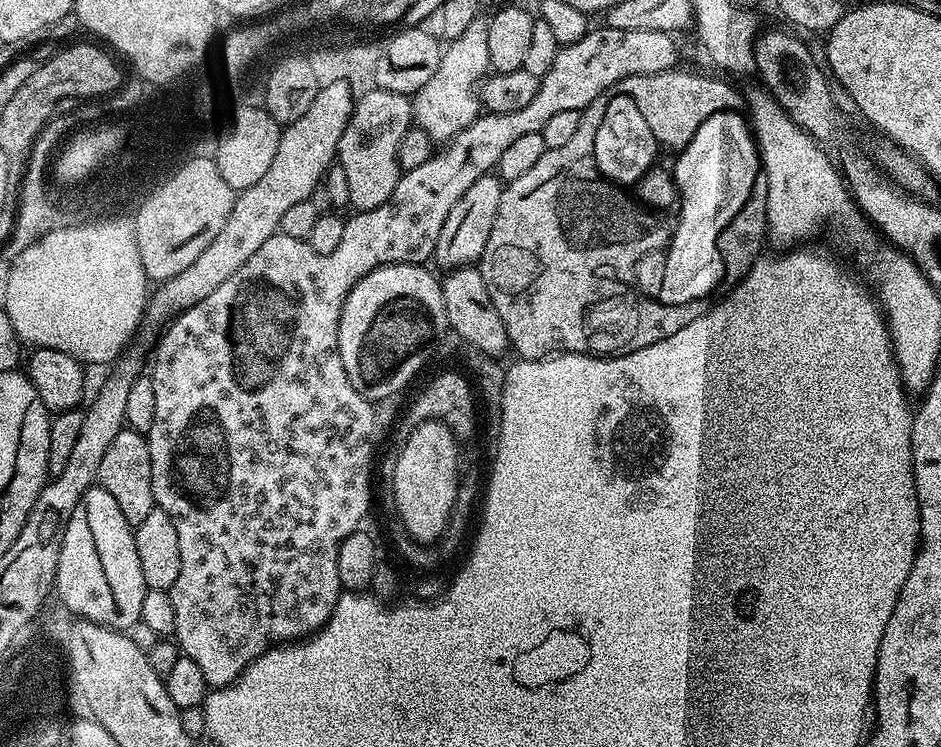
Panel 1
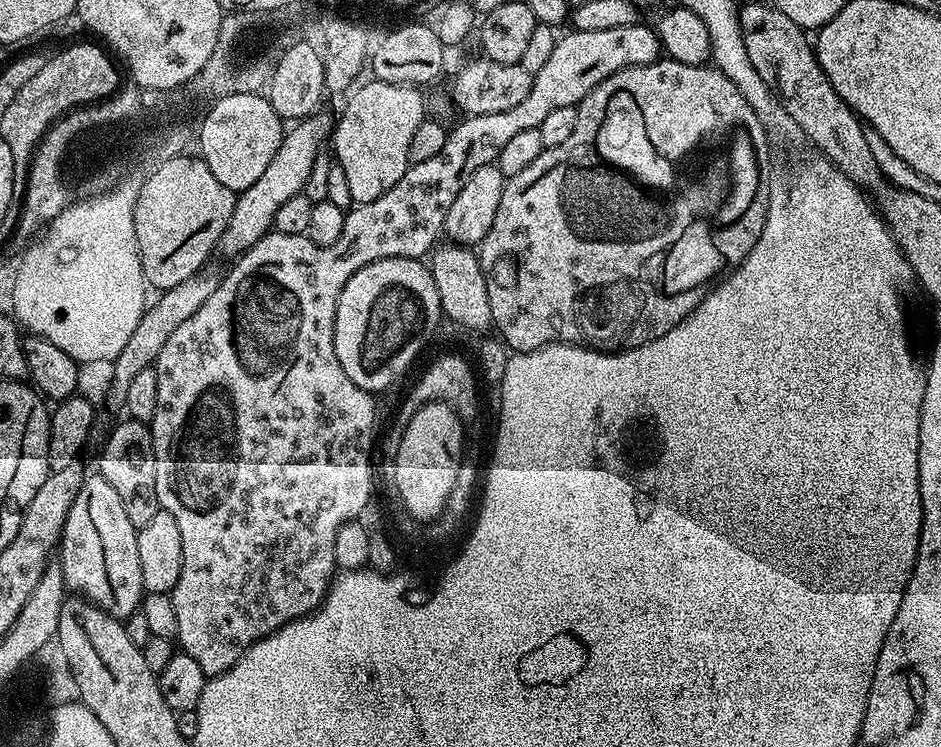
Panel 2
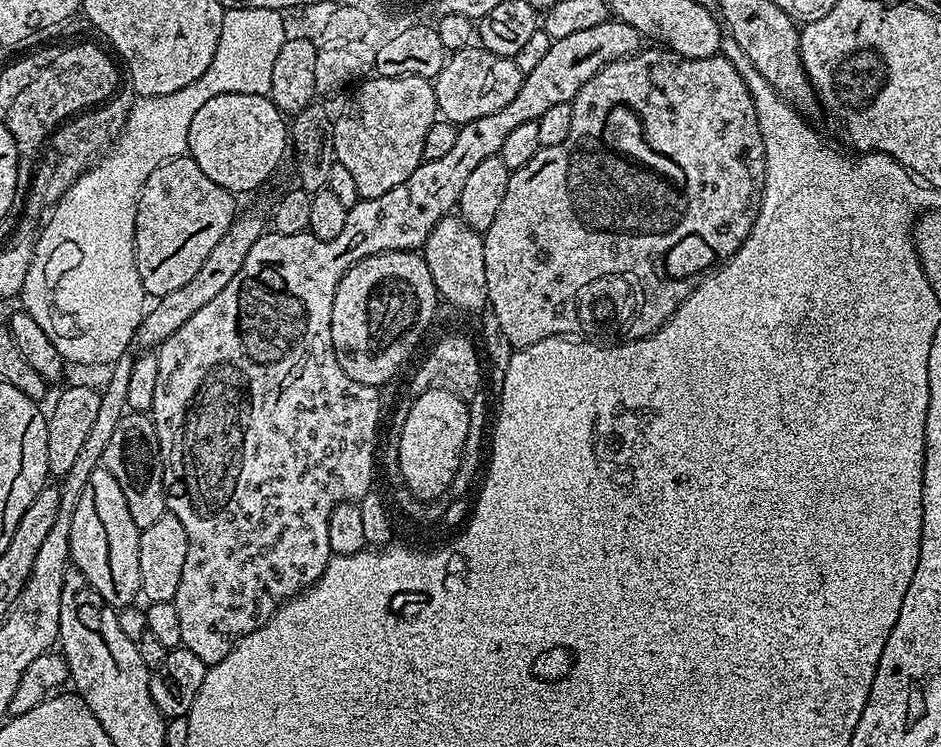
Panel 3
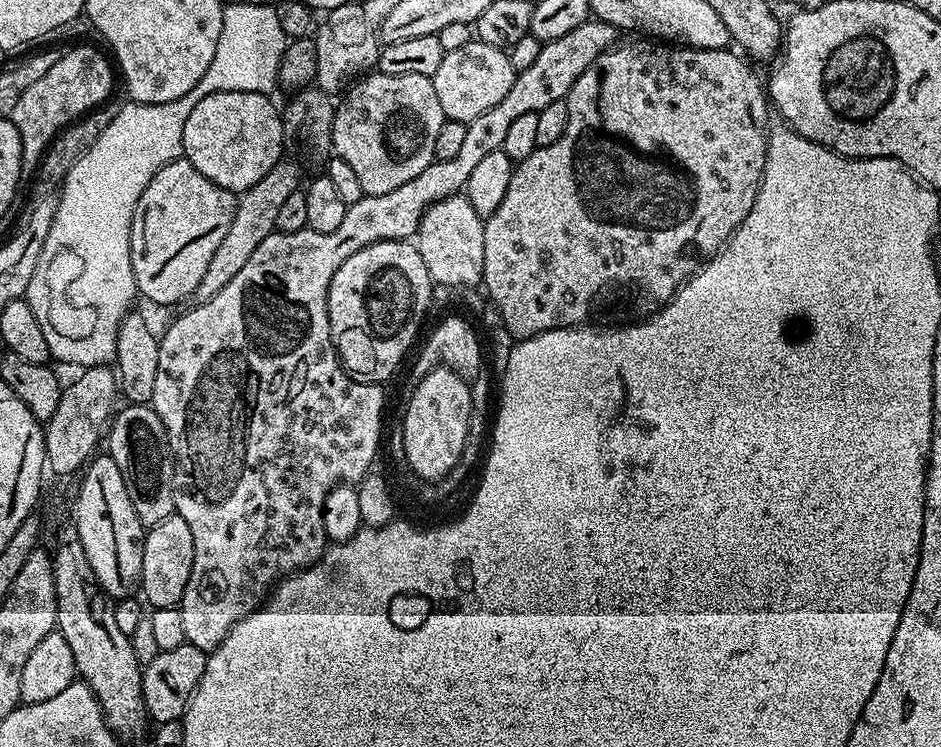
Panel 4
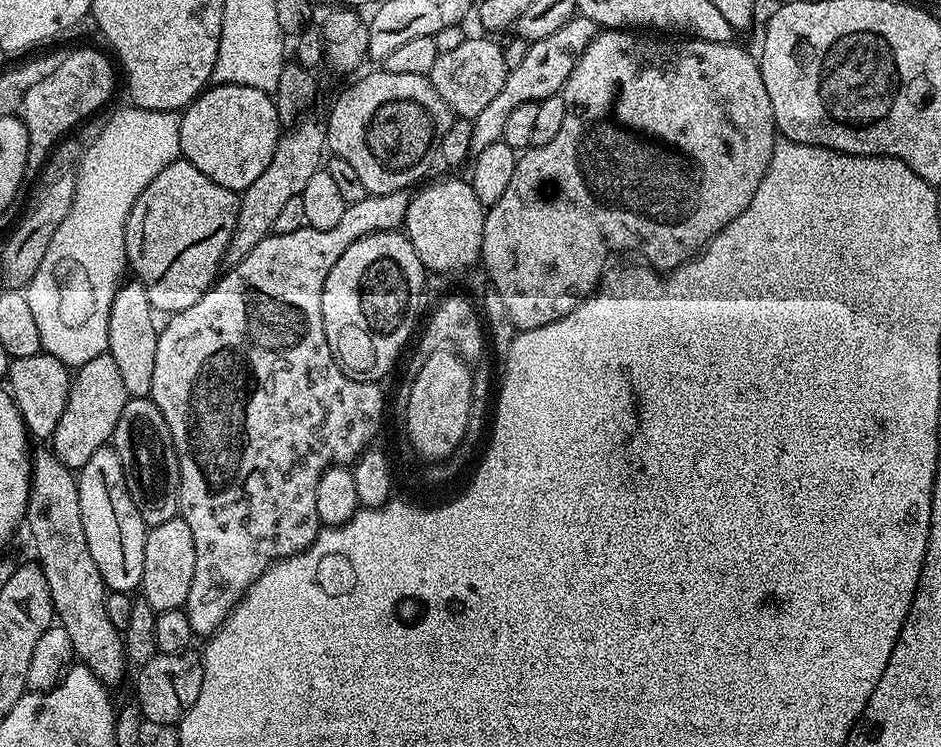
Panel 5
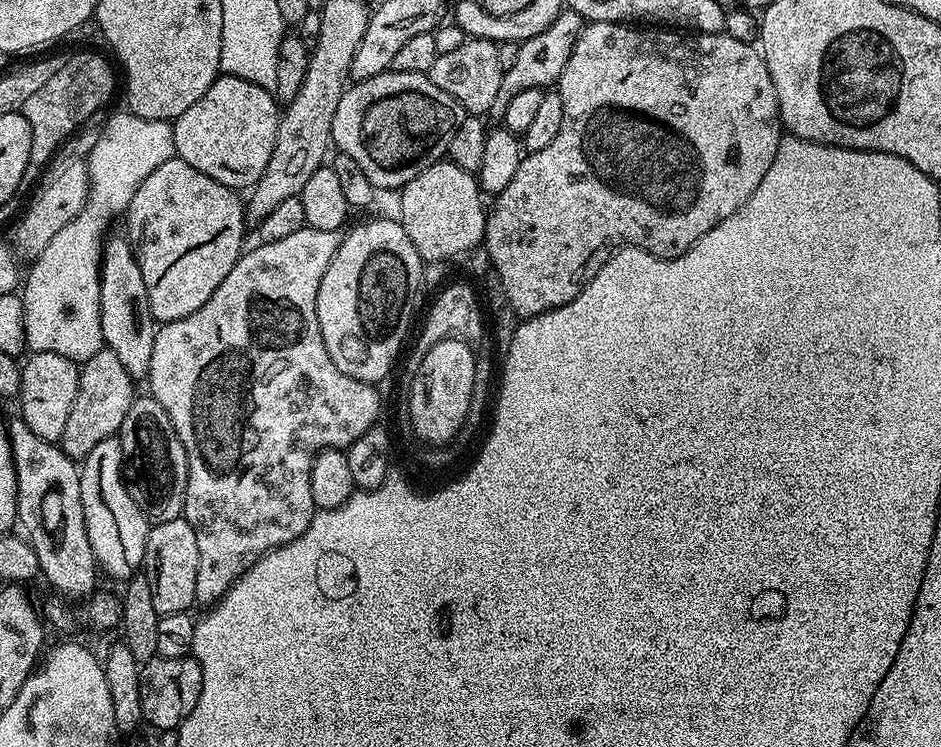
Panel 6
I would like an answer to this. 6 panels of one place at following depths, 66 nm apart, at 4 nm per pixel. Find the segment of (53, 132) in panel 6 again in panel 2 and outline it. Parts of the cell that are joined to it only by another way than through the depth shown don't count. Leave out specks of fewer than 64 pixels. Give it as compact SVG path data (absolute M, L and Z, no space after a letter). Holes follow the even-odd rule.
M99 43L96 44L72 44L62 49L57 56L49 55L37 67L37 74L31 78L23 92L16 96L16 100L24 100L24 132L20 132L20 140L16 140L12 177L20 176L20 180L28 183L28 168L32 164L32 157L27 153L28 140L32 140L36 132L43 136L65 112L99 102L121 87L122 79L112 65L113 57Z

